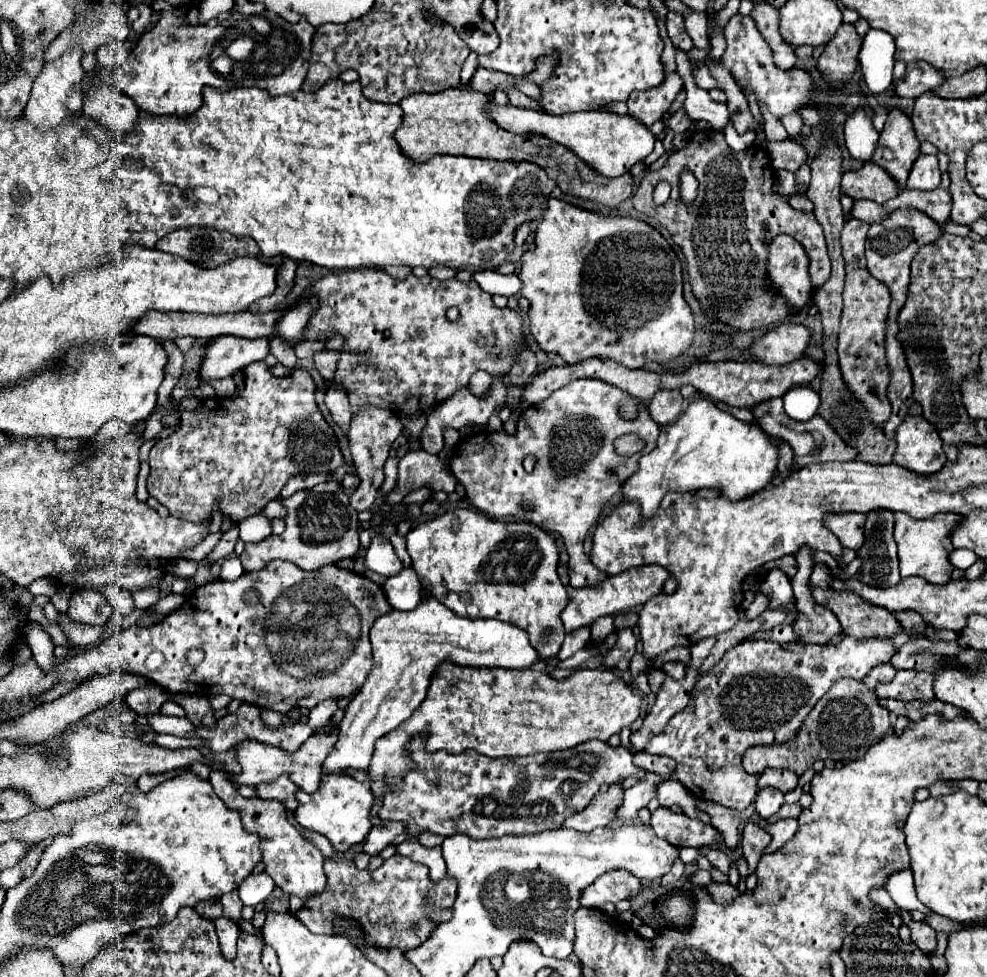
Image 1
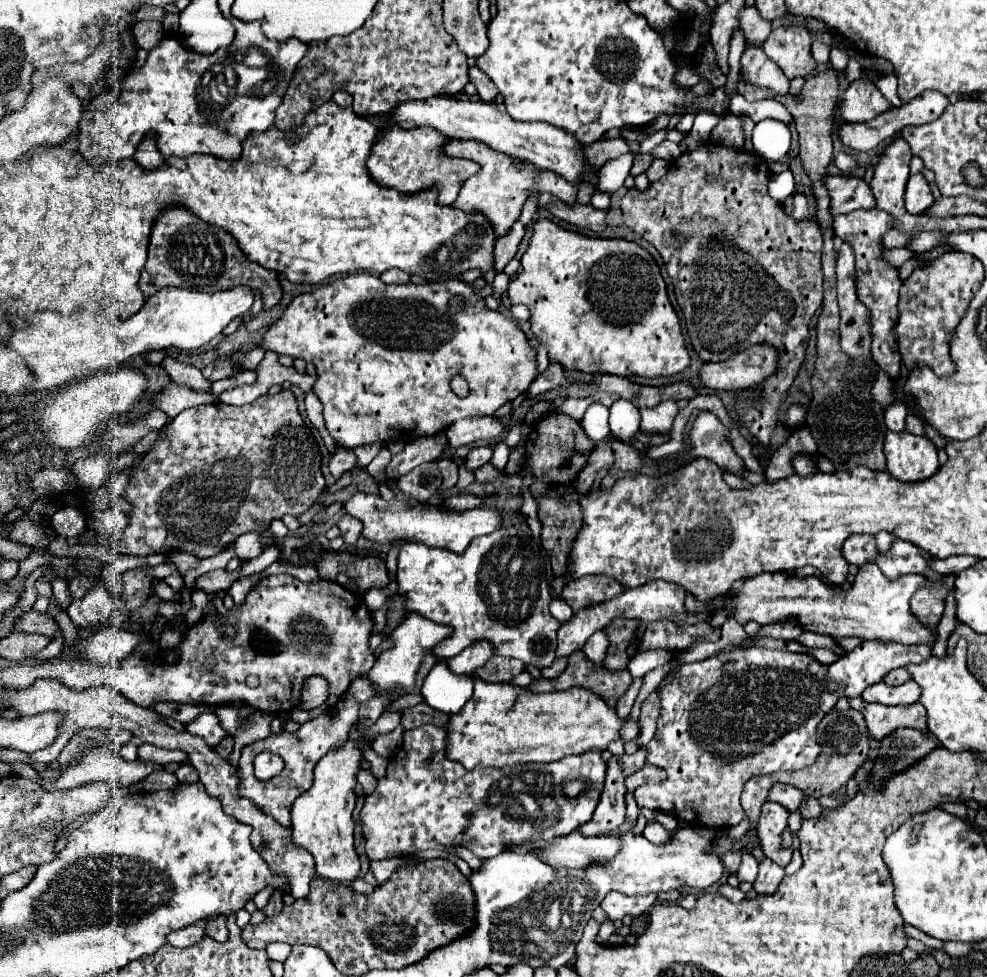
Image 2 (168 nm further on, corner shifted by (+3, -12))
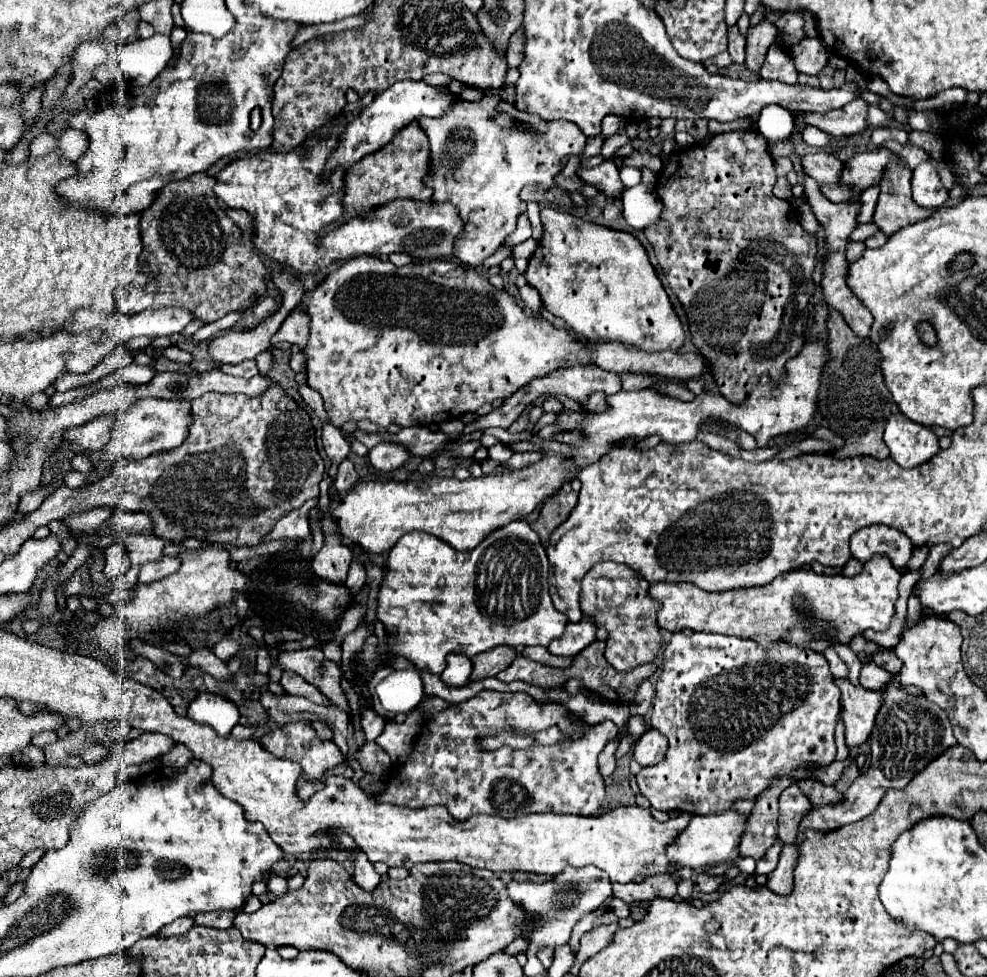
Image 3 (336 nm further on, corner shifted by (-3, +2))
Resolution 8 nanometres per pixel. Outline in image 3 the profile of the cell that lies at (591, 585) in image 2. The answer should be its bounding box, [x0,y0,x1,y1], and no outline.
[580,561,662,669]

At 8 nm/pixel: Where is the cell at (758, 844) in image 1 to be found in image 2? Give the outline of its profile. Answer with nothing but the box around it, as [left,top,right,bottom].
[754,859,784,895]

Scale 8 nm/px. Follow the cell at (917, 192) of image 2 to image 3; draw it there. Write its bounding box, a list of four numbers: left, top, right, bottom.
[912,161,948,207]

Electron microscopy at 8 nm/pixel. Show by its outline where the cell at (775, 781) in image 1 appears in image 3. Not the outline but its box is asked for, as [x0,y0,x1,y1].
[798,779,842,805]

